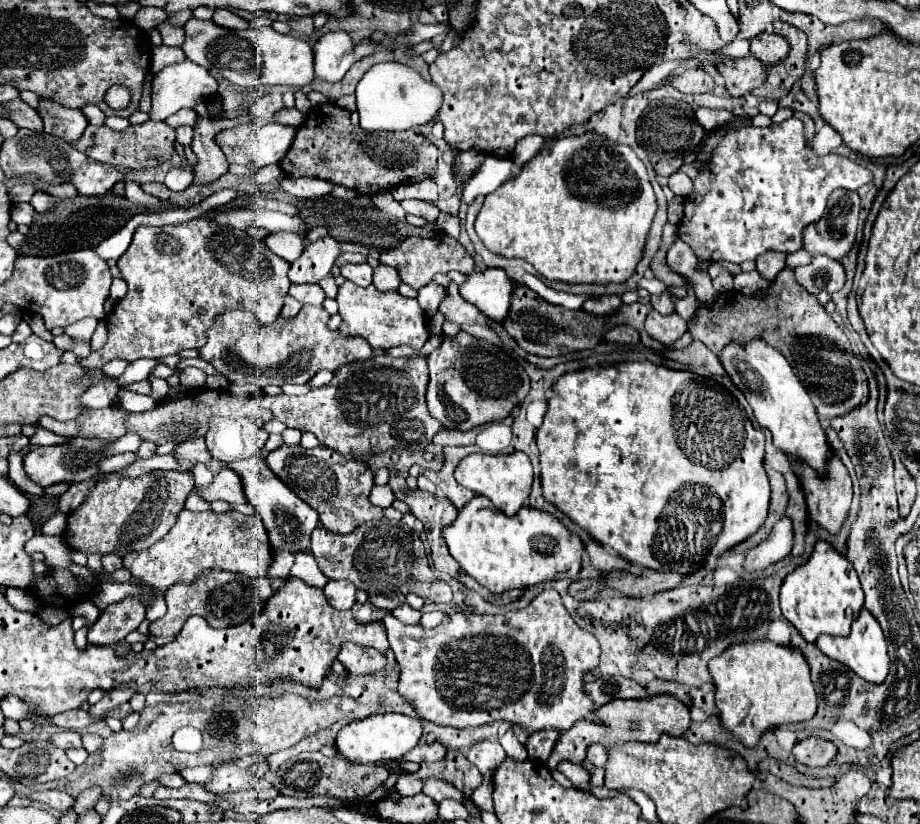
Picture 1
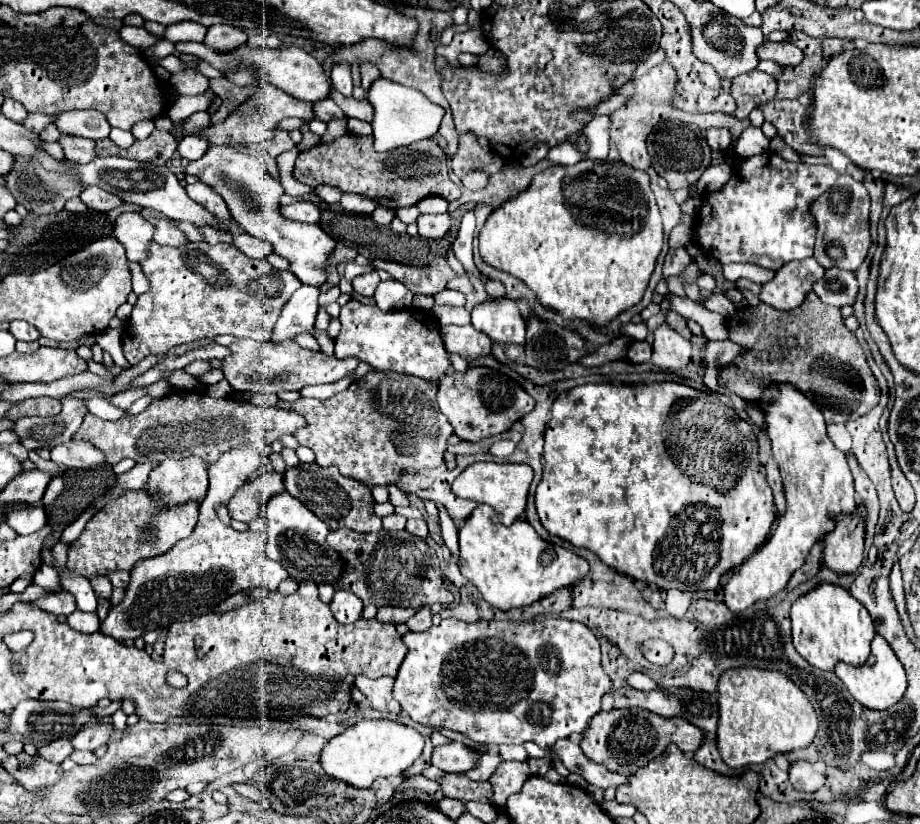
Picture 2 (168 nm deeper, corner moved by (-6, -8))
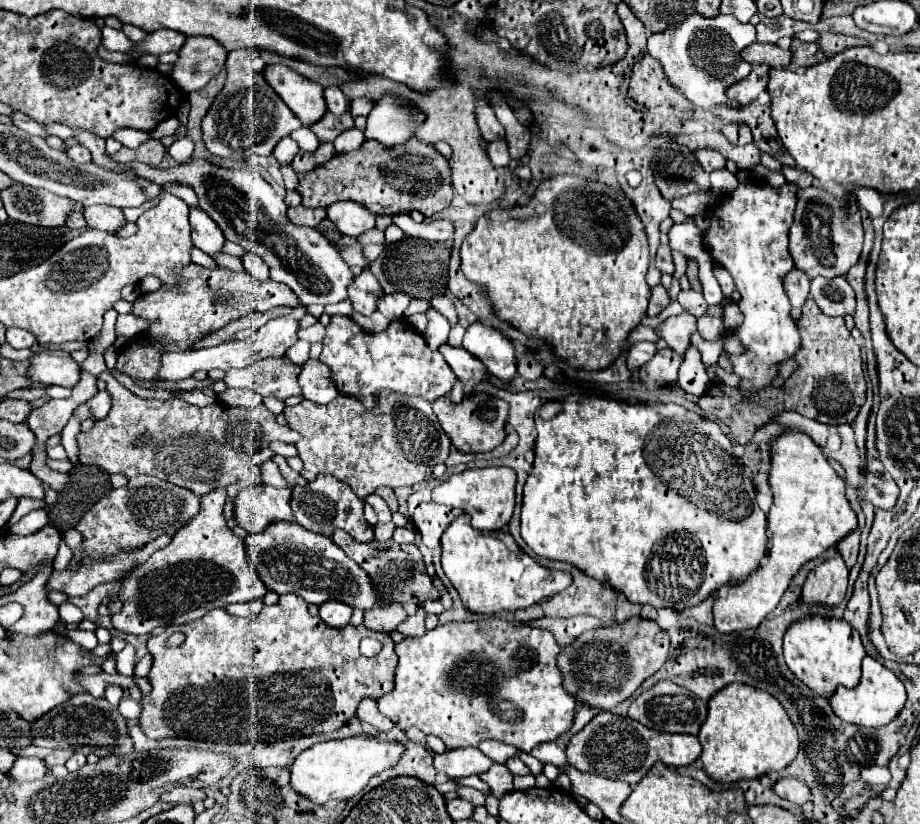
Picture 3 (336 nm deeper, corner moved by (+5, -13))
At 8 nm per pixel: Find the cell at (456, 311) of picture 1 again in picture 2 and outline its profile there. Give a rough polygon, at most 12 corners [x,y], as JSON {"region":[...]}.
{"region":[[472,325],[440,329],[444,347],[462,357],[490,355],[492,341]]}

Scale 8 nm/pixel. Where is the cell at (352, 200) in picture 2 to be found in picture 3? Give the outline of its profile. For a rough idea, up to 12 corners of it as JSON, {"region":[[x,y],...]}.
{"region":[[335,202],[327,216],[345,236],[375,226],[375,216],[357,202]]}

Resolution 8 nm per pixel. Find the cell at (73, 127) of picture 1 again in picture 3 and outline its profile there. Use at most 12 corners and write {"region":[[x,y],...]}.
{"region":[[85,146],[67,150],[71,160],[79,164],[91,162],[91,152]]}

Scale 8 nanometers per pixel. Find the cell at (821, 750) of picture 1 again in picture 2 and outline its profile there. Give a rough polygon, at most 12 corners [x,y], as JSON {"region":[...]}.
{"region":[[808,761],[790,767],[790,781],[800,791],[818,791],[826,775]]}

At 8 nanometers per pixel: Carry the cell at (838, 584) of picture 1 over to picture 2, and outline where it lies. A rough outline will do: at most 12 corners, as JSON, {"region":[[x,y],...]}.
{"region":[[844,587],[792,603],[792,641],[814,667],[862,665],[872,617]]}

